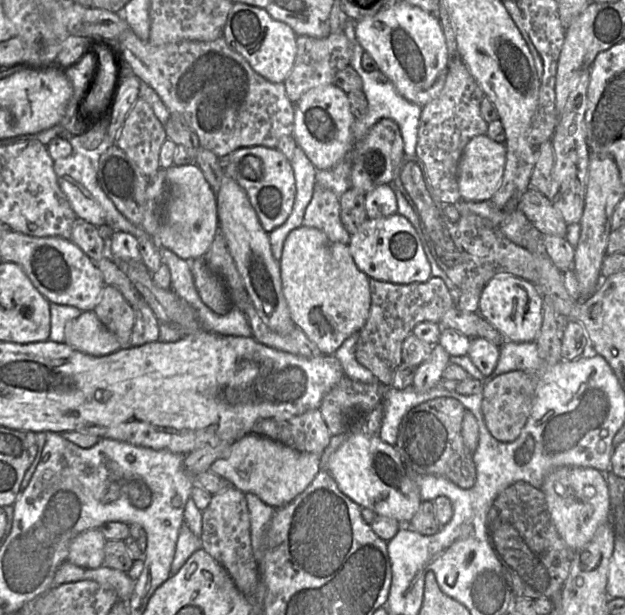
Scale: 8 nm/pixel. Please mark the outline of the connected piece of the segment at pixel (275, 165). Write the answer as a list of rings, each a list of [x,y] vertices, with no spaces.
[[[241,147],[220,159],[224,164],[225,173],[246,192],[266,232],[270,233],[287,220],[296,198],[296,183],[291,162],[277,148]]]

